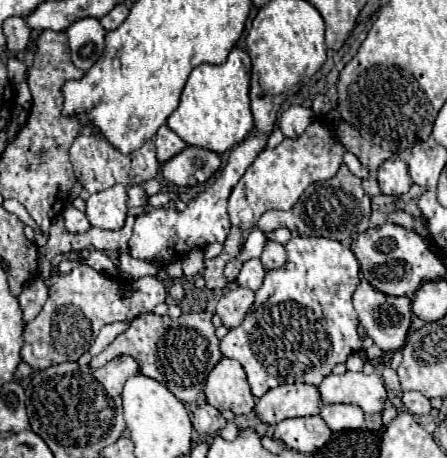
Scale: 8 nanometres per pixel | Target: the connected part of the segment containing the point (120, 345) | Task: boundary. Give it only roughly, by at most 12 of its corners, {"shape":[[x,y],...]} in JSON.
{"shape":[[209,312],[139,314],[91,366],[133,356],[195,402],[223,358]]}

